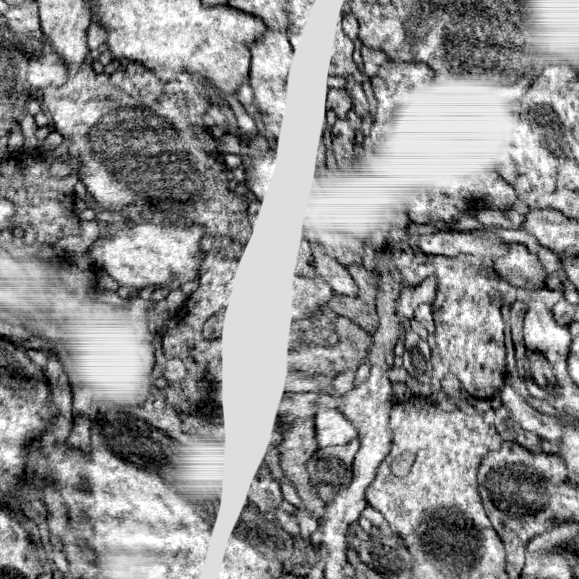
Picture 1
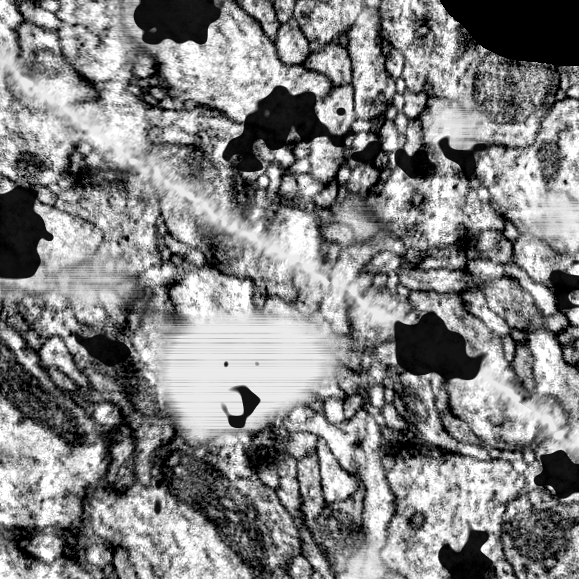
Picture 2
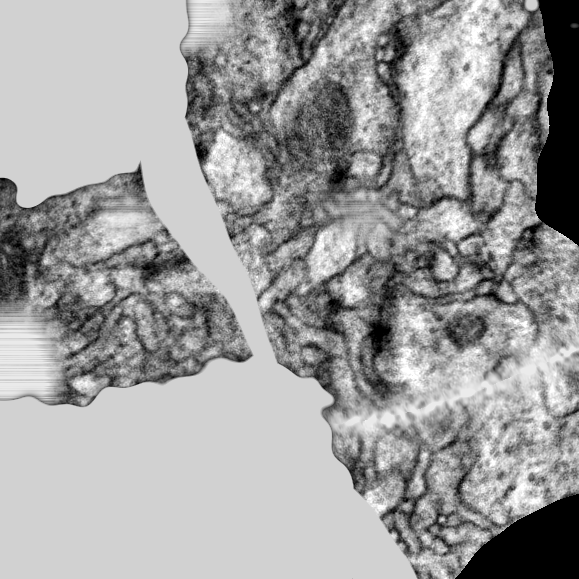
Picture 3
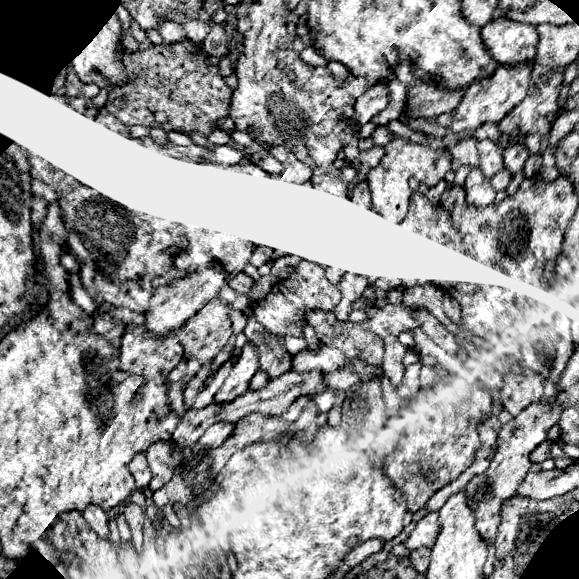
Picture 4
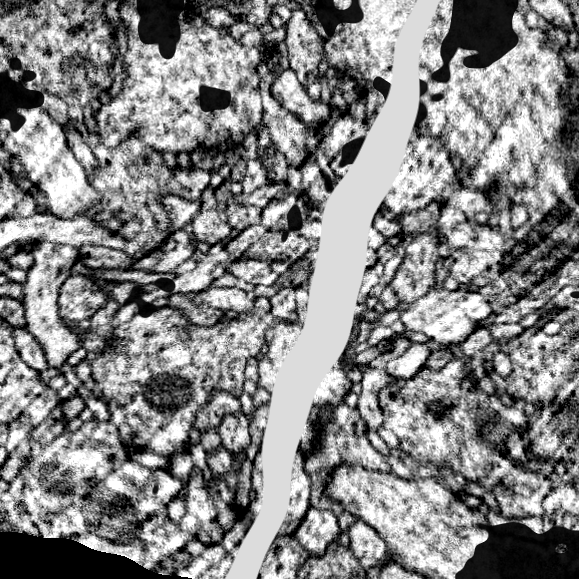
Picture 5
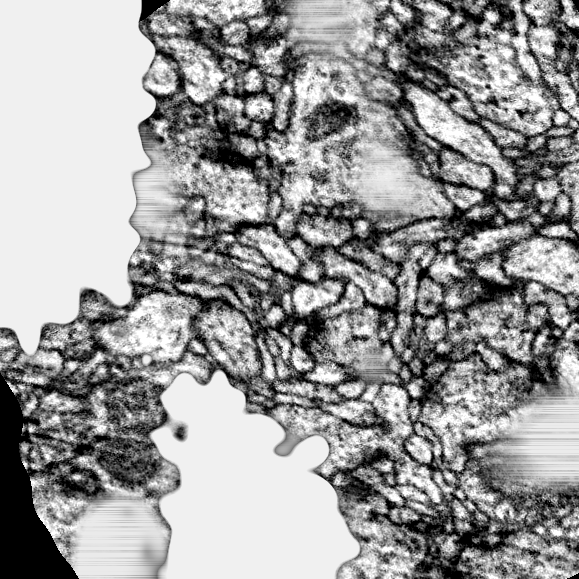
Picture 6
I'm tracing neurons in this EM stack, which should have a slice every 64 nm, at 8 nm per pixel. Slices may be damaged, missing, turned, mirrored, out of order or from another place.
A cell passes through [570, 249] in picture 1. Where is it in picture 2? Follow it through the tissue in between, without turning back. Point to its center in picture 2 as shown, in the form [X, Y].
[534, 255]

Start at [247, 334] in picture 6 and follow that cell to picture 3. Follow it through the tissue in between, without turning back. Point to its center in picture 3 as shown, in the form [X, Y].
[104, 234]

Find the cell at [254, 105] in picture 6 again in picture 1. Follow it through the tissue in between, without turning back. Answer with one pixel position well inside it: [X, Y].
[339, 103]

